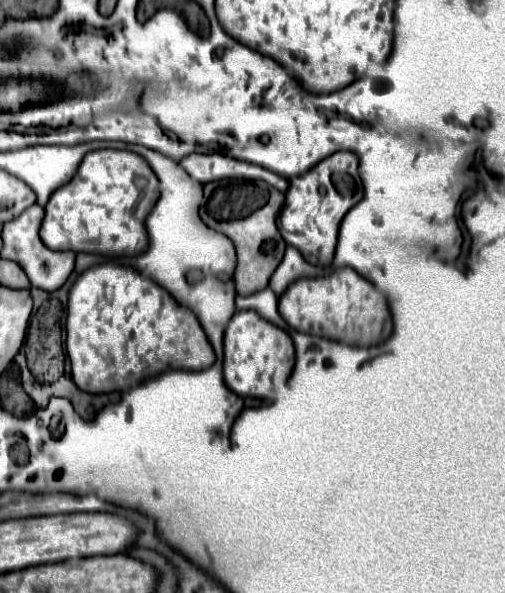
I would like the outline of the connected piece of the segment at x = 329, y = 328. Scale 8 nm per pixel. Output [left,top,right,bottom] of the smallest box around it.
[279,268,393,348]

